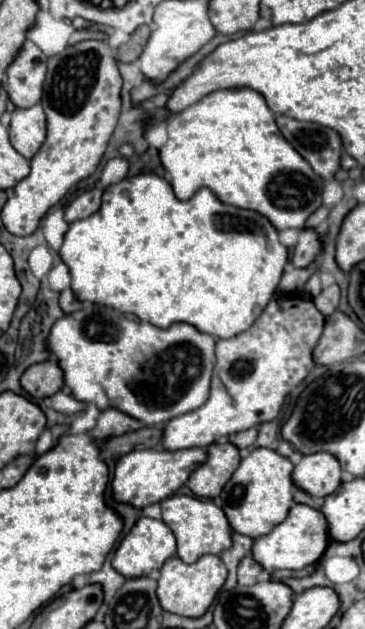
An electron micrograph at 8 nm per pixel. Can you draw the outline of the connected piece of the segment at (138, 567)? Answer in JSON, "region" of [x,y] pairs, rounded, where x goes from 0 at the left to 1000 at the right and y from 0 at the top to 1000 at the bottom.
{"region":[[[384,820],[362,843],[340,852],[340,859],[323,865],[307,897],[318,909],[334,909],[345,919],[378,919],[378,916],[405,916],[416,906],[444,903],[444,897],[482,881],[482,855],[466,846],[466,839],[444,827],[422,827],[405,820]]]}

